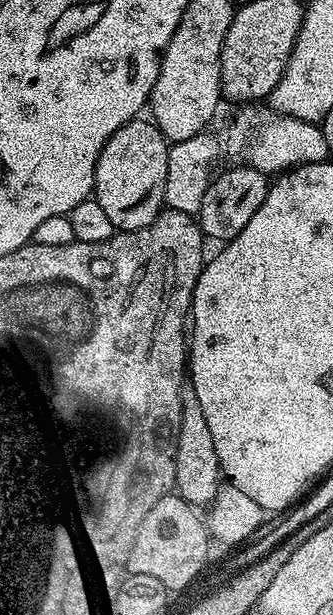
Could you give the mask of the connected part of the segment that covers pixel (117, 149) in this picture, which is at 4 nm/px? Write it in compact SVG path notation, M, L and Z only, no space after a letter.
M135 118L120 126L120 130L106 140L96 162L93 199L100 202L112 226L120 232L147 228L166 203L164 186L168 178L170 144L153 122L142 119Z

